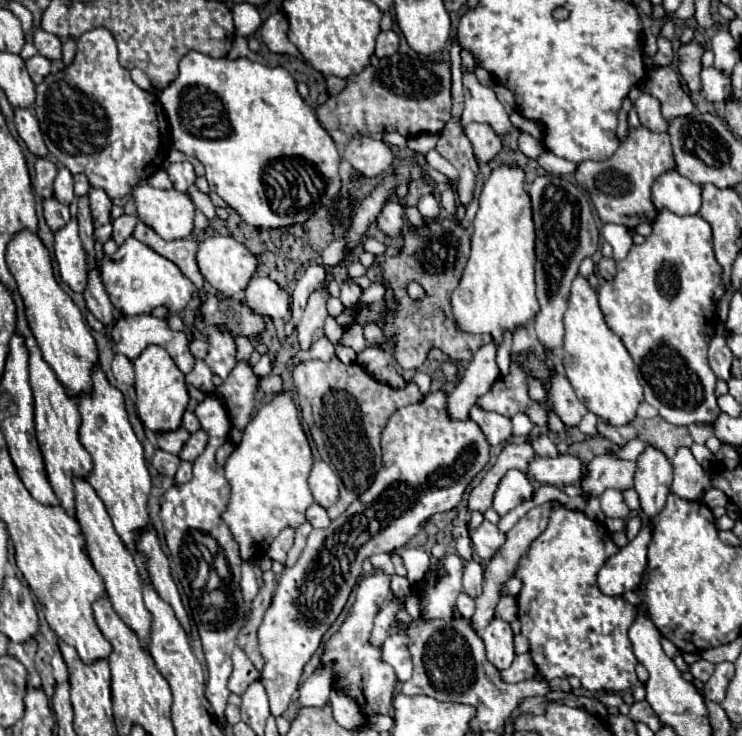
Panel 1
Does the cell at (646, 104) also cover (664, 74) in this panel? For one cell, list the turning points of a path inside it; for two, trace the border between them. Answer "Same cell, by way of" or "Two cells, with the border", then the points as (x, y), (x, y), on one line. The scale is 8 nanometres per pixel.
Two cells, with the border (644, 92), (649, 93), (649, 95), (653, 95), (653, 97), (656, 97), (661, 102), (661, 111), (663, 117), (665, 117), (668, 123)

